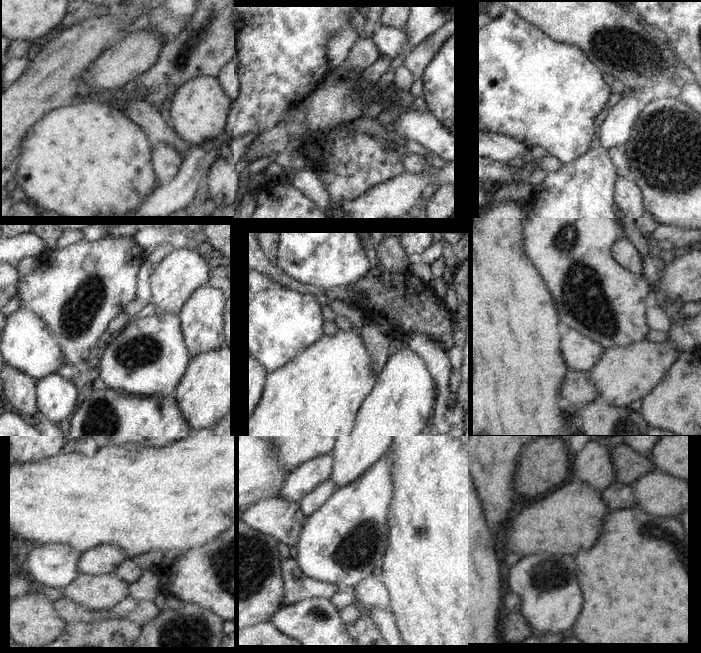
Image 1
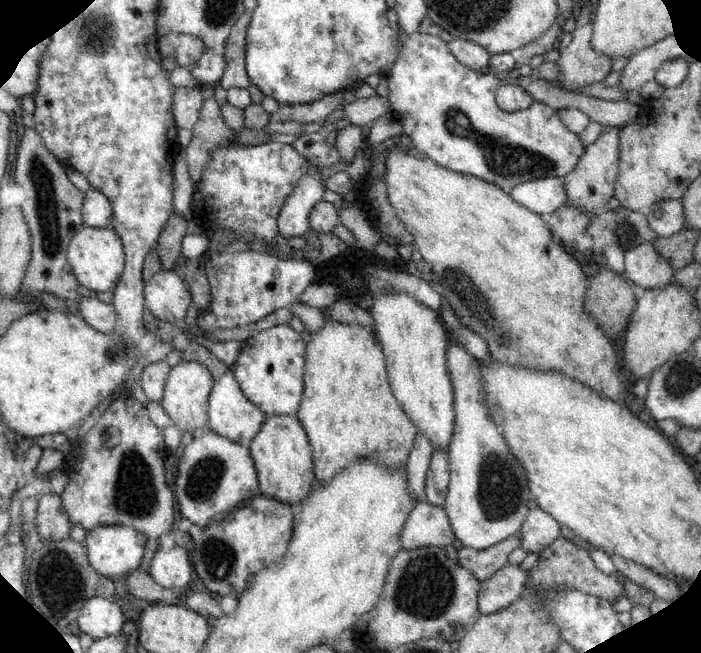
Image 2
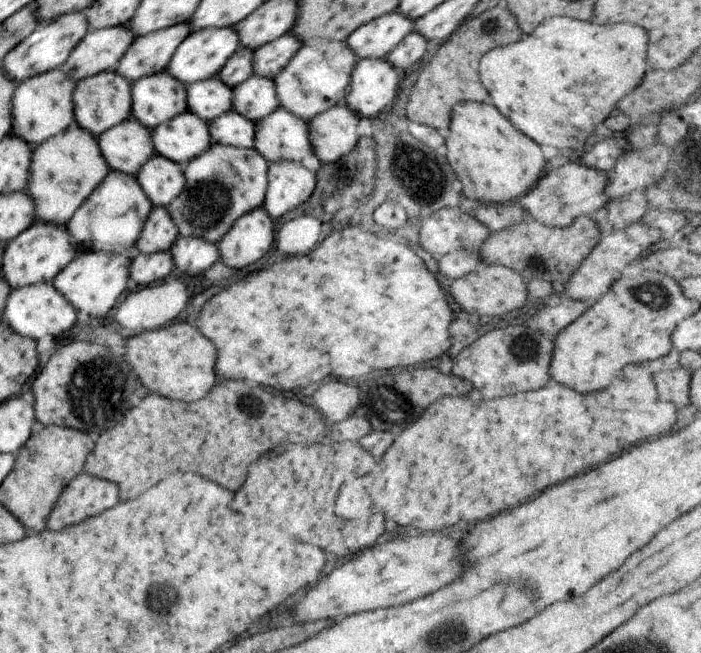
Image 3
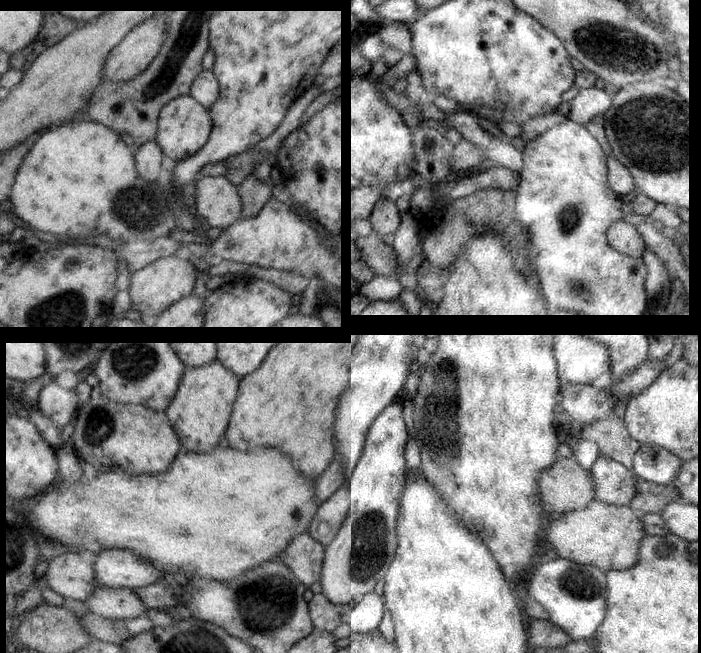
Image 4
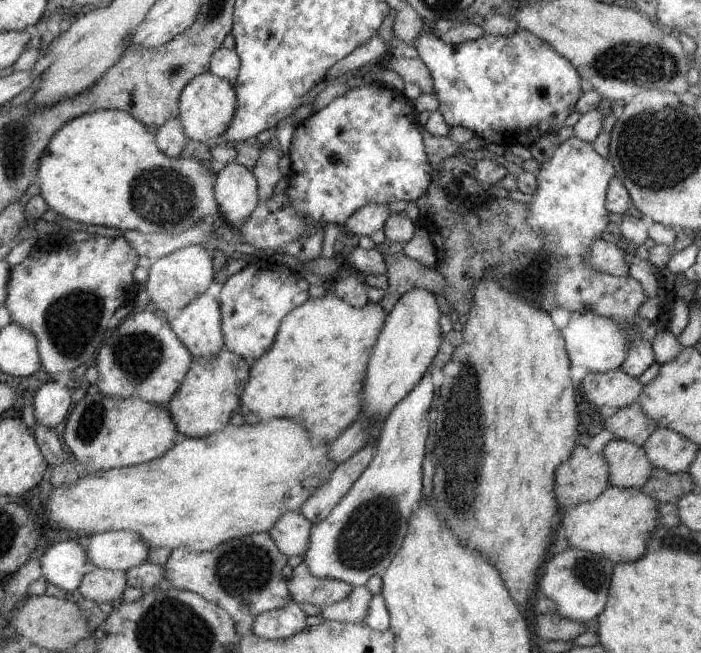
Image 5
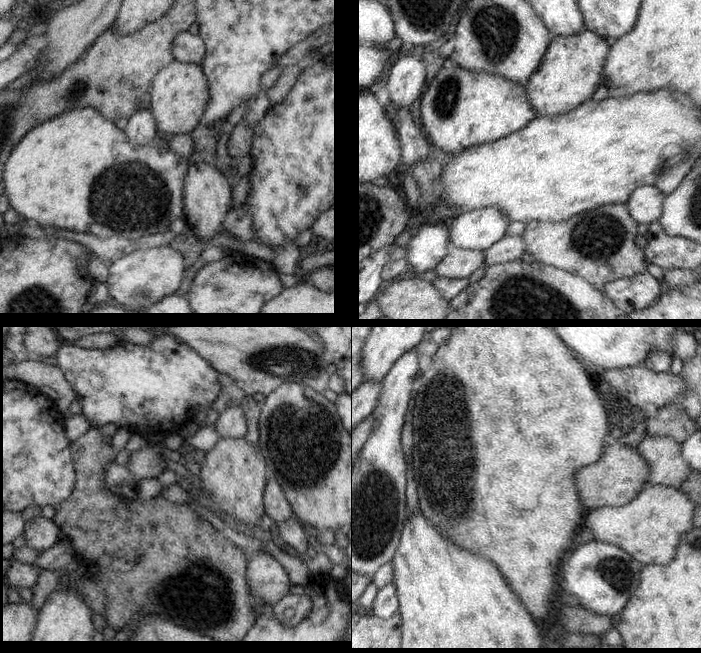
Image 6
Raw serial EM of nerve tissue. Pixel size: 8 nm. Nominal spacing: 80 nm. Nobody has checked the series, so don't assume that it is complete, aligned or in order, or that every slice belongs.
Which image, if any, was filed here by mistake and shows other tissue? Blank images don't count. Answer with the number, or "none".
3

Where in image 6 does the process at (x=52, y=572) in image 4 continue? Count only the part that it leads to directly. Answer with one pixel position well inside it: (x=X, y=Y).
(x=430, y=246)

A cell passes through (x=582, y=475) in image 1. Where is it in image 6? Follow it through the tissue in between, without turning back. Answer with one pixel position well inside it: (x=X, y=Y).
(x=667, y=468)

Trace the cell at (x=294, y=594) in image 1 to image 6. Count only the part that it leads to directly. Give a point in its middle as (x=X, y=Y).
(x=667, y=251)

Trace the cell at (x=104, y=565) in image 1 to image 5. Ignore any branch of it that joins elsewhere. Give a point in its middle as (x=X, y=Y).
(x=120, y=550)

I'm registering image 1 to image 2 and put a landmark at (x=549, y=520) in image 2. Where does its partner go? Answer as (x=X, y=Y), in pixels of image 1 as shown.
(x=380, y=595)

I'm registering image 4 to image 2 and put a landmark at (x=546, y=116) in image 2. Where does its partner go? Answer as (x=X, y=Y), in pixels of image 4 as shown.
(x=640, y=275)

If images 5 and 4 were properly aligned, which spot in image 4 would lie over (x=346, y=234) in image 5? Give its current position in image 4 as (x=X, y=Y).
(x=334, y=249)

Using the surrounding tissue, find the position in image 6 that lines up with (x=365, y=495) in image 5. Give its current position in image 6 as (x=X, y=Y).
(x=360, y=479)

